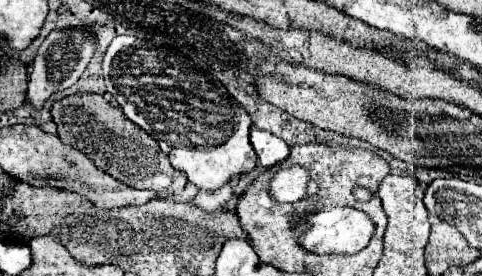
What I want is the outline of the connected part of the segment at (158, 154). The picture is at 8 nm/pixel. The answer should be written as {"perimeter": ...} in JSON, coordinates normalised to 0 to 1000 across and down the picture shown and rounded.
{"perimeter":[[[158,333],[116,362],[104,391],[108,435],[120,457],[120,493],[133,522],[174,551],[207,616],[274,681],[311,681],[328,703],[357,703],[386,674],[386,638],[357,609],[349,565],[328,536],[328,514],[282,449],[270,449],[249,391],[220,370],[195,333]]]}

